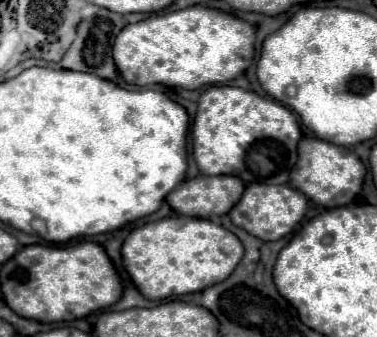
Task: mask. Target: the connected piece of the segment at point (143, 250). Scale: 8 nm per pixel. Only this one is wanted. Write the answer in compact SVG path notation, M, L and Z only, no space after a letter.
M169 216L135 228L123 242L121 254L139 292L149 300L163 300L223 282L243 258L243 244L233 232L211 220Z

